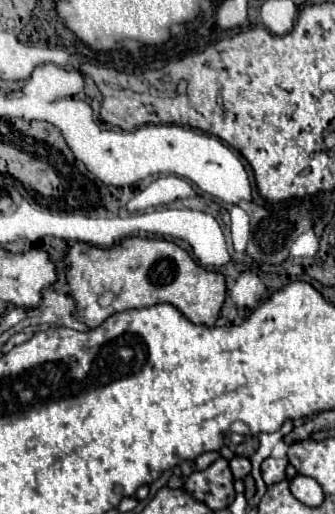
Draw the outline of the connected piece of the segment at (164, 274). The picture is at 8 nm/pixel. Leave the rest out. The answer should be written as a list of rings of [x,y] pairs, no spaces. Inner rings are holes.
[[[127,237],[113,249],[97,249],[93,245],[75,243],[67,255],[67,263],[67,281],[73,289],[77,315],[91,329],[99,327],[115,313],[151,307],[157,303],[177,307],[191,323],[213,327],[225,301],[225,277],[217,271],[203,269],[185,249],[163,239]],[[105,291],[113,291],[117,295],[109,307],[99,305],[99,297]]]

